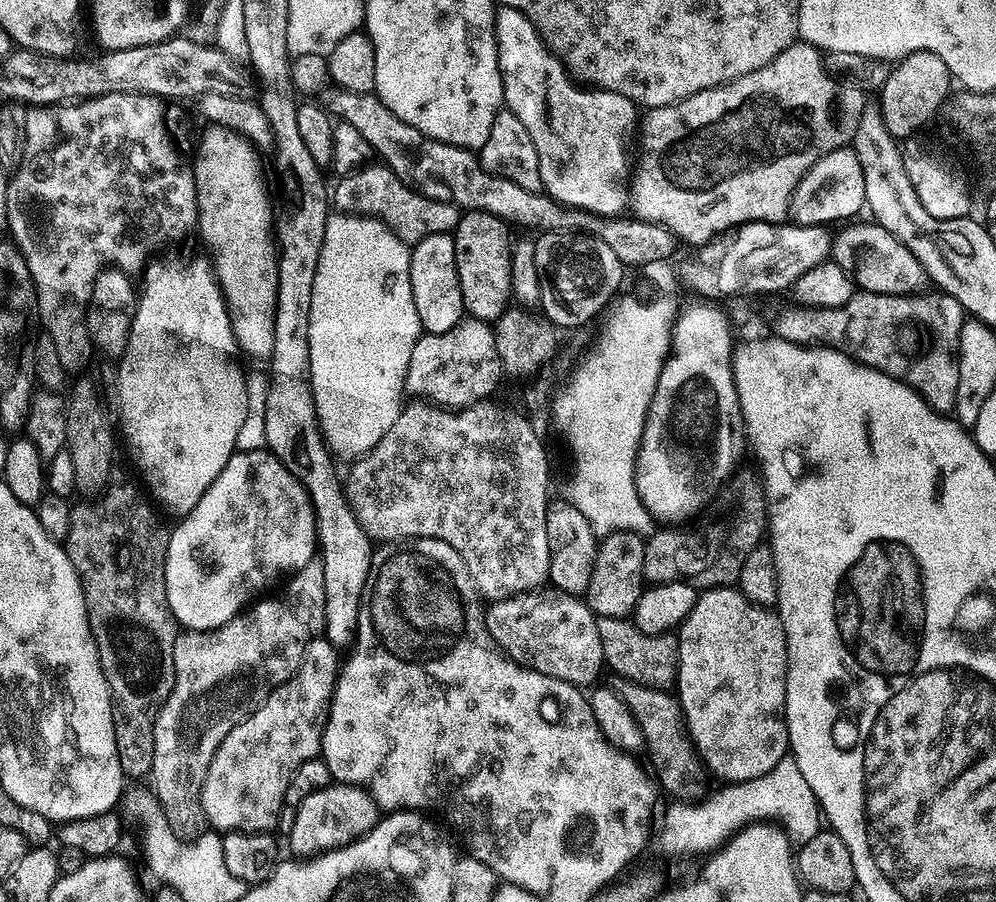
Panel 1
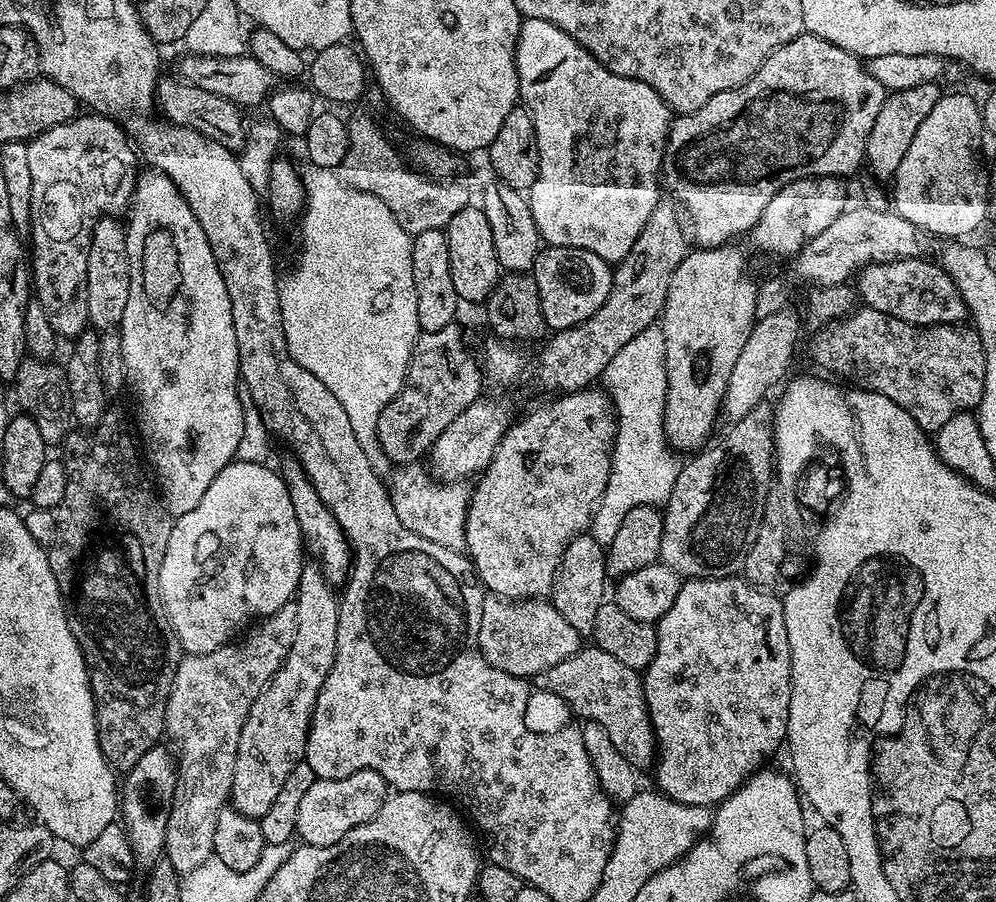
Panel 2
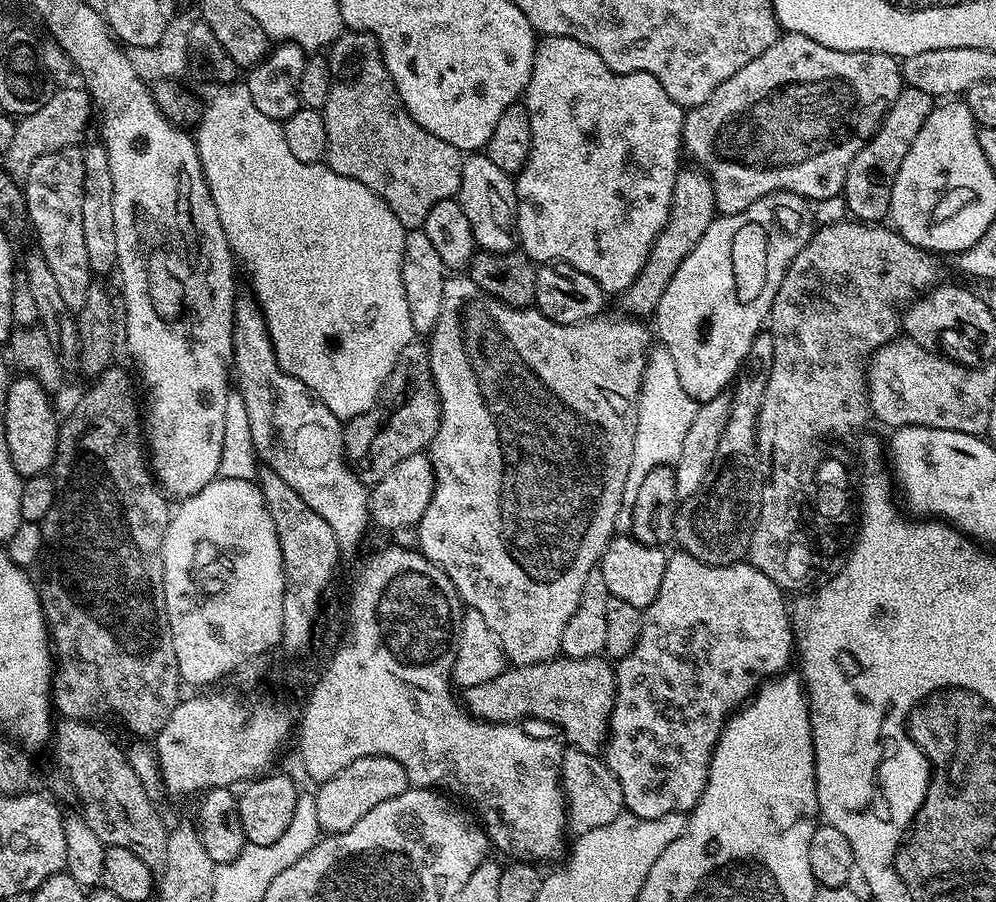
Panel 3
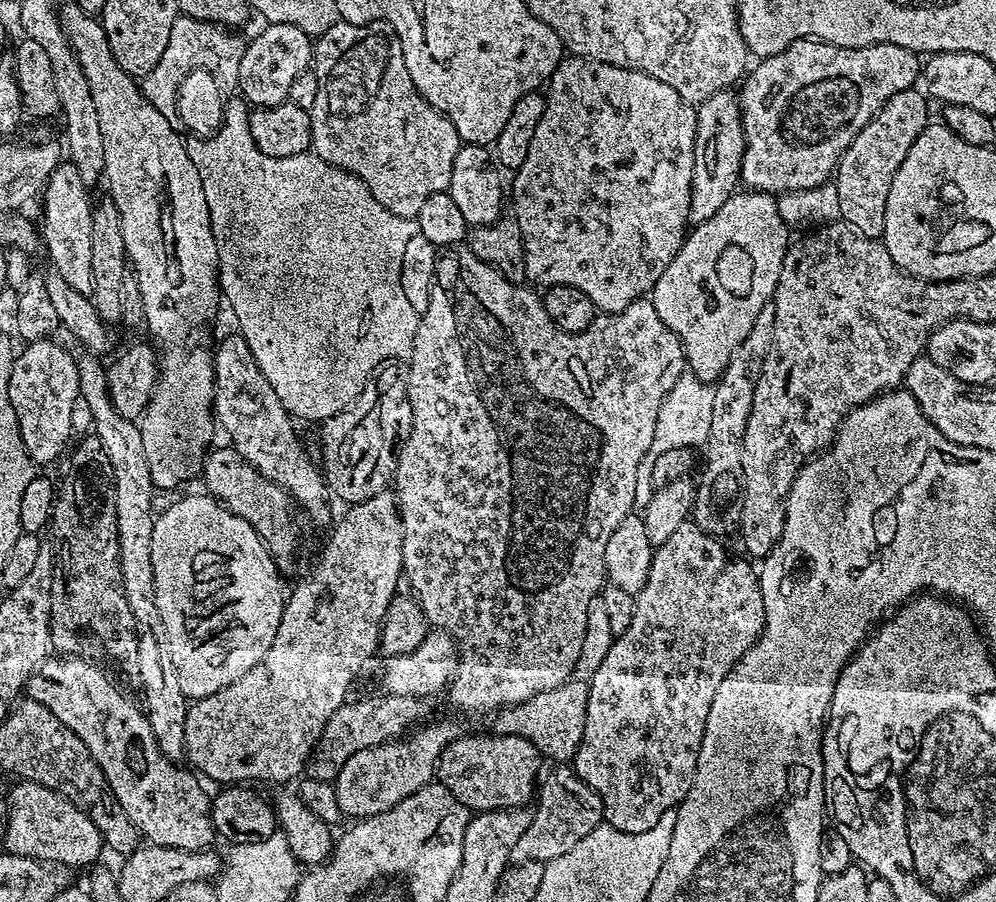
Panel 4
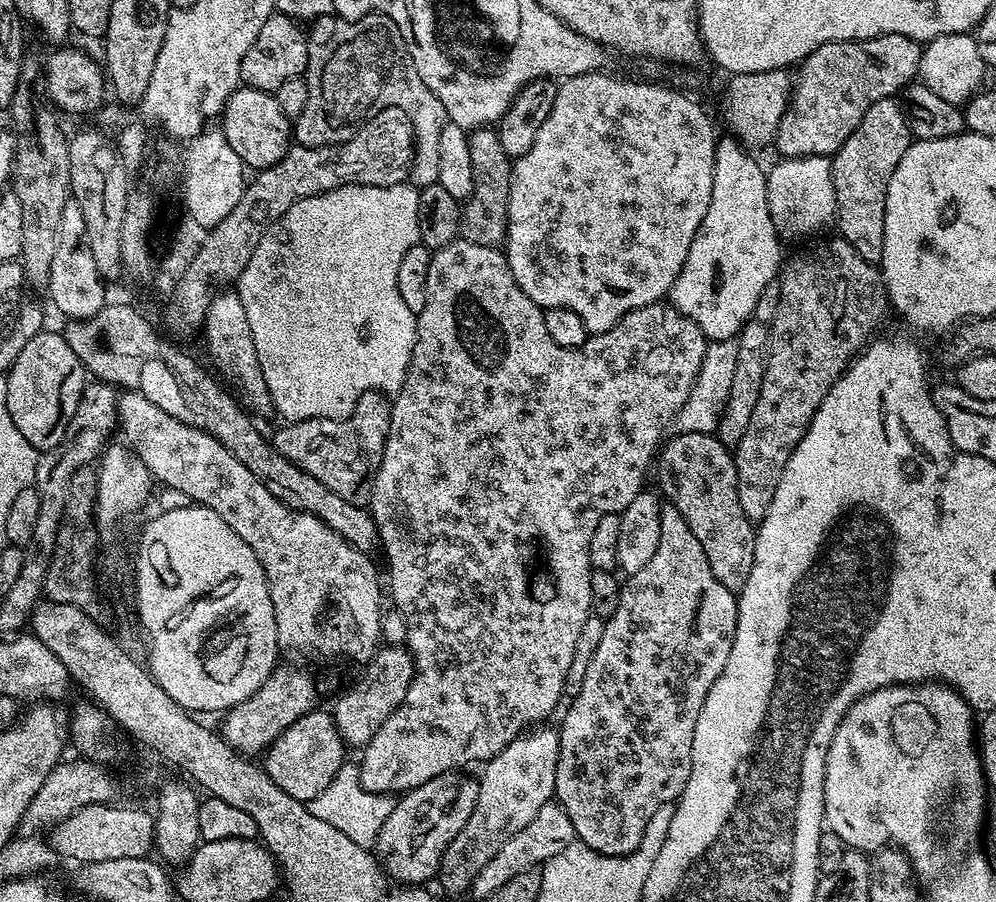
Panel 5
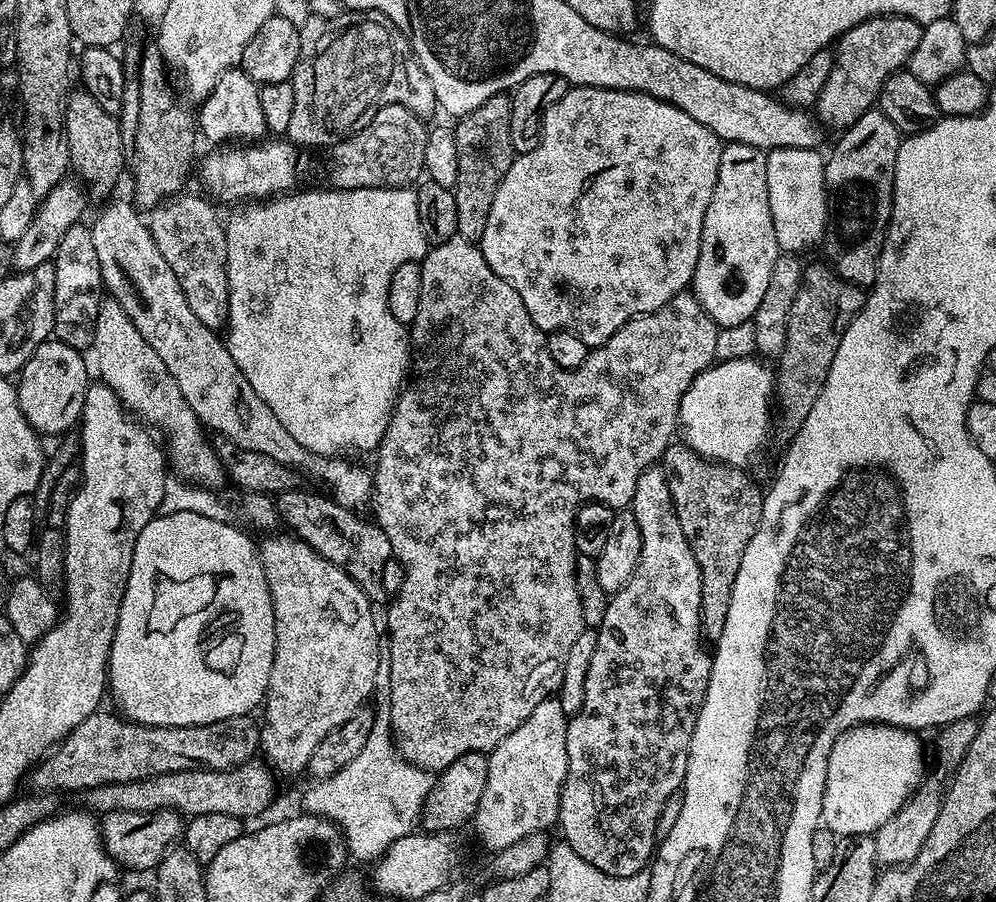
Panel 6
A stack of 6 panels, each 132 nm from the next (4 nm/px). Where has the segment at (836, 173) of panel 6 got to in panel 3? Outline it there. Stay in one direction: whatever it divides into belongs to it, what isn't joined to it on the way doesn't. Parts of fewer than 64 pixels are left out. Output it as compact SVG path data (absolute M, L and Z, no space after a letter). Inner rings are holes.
M901 87L898 98L890 106L884 121L876 129L876 133L866 141L862 150L854 154L854 162L850 162L850 170L846 170L846 182L842 200L848 203L851 215L860 222L880 222L889 215L892 206L894 178L898 178L898 170L902 170L902 158L910 154L910 146L914 138L918 138L918 130L922 130L926 118L930 118L934 107L934 97L923 90Z

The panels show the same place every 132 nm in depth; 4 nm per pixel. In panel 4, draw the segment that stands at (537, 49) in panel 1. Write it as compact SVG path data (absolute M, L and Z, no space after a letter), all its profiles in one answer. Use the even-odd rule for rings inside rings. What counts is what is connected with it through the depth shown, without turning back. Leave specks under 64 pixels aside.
M574 55L561 60L554 70L546 85L544 101L546 110L542 114L542 122L538 122L538 130L534 130L534 139L530 142L526 162L515 169L513 176L516 177L512 180L512 188L510 184L510 208L512 204L511 211L522 230L524 240L525 277L529 281L532 279L533 285L574 286L574 290L582 290L582 294L586 294L586 298L590 298L590 302L594 302L601 313L621 312L626 310L626 306L651 293L658 278L662 278L662 270L666 270L666 266L674 262L674 254L678 254L689 231L690 186L694 178L695 107L686 103L682 94L674 90L674 86L666 86L666 82L658 82L658 78L650 78L650 74Z

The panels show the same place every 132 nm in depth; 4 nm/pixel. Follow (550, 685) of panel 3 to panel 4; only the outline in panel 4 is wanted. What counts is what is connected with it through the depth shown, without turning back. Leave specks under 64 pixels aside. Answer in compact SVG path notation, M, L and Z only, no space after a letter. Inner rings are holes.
M569 678L563 684L554 686L545 692L534 694L532 698L521 704L509 704L506 708L501 708L499 712L491 717L491 731L498 736L517 736L526 738L539 750L541 757L548 756L552 762L568 762L573 759L578 750L578 746L584 742L584 719L586 718L586 702L588 701L588 686L583 680ZM379 695L372 696L369 700L353 699L351 702L345 702L341 708L334 710L334 714L330 714L330 722L326 722L320 741L316 743L312 758L306 765L309 777L327 782L335 781L342 766L346 766L346 762L354 758L354 754L370 750L379 744L386 744L390 740L401 739L431 717L428 716L432 712L431 699L422 696Z

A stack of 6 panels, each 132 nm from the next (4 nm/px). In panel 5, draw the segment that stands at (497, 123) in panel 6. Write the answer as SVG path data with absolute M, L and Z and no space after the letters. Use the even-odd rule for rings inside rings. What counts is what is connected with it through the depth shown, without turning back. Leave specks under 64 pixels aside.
M495 127L473 128L468 132L470 162L474 165L474 190L460 209L459 239L495 248L508 238L508 203L512 181L513 157L502 150L499 131Z

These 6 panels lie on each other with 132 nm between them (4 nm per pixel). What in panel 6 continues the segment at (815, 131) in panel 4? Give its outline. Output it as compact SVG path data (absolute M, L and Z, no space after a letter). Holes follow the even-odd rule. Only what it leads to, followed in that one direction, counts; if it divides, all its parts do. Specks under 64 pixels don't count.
M872 16L844 33L835 41L836 61L814 105L816 119L829 129L843 130L862 114L873 111L886 78L907 65L923 33L924 25L905 16Z

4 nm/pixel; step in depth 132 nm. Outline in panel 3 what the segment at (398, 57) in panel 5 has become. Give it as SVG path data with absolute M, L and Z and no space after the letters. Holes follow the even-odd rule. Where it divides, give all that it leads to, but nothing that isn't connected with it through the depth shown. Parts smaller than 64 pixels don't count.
M341 32L340 37L327 49L326 59L332 75L330 94L326 94L322 109L326 124L324 160L328 168L346 178L354 178L354 182L362 182L366 190L374 190L374 194L378 194L378 198L382 198L382 202L394 210L405 230L419 229L433 206L453 199L459 193L465 157L457 148L450 146L450 142L434 138L430 130L422 130L422 126L410 118L390 78L390 70L386 70L380 44L368 32Z

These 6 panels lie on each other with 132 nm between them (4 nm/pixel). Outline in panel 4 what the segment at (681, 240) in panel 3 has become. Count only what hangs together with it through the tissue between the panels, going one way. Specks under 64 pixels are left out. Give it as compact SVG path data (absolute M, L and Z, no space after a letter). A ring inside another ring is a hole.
M725 90L710 94L695 105L694 178L690 186L688 223L695 226L714 218L722 205L741 187L740 167L744 161L744 117L737 93Z

